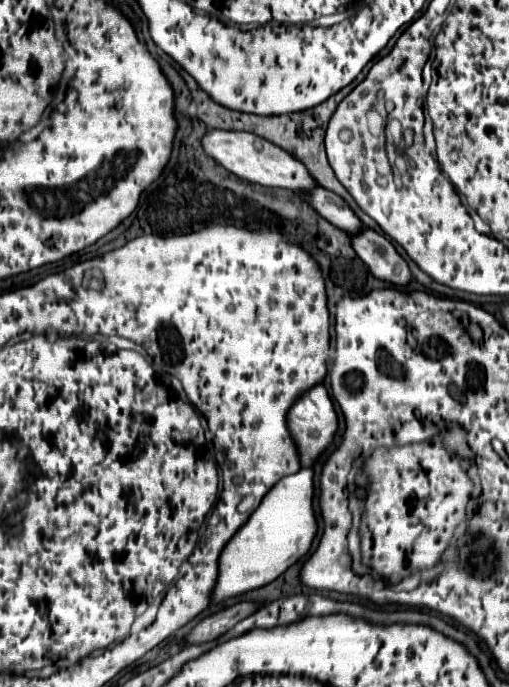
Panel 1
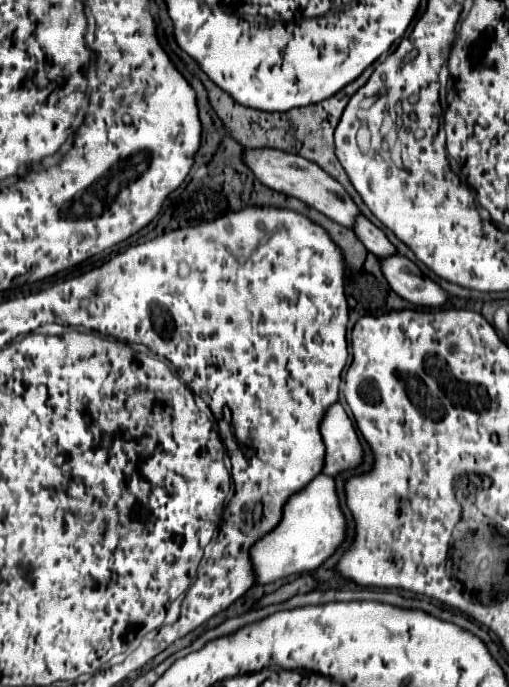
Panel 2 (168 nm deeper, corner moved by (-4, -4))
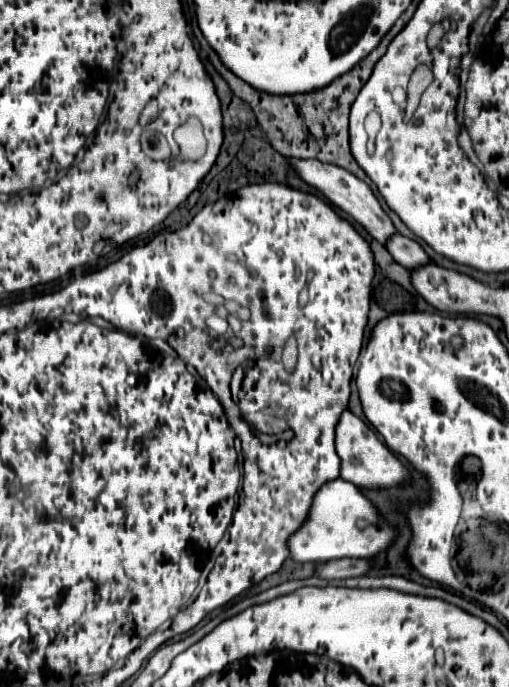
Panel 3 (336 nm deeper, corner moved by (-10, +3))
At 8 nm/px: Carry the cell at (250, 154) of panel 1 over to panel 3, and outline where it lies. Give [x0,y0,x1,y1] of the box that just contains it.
[289,158,395,244]

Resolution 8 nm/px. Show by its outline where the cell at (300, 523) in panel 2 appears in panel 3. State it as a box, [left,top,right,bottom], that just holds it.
[289,478,395,562]

